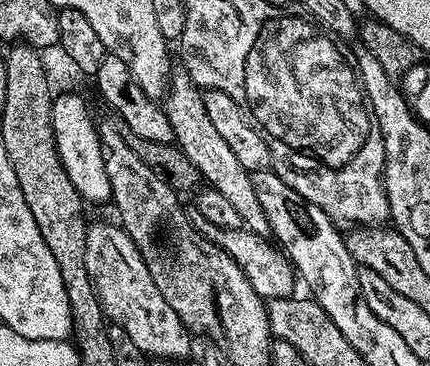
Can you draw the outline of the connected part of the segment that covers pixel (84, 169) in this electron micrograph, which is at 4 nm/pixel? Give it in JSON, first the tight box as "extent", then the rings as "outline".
{"extent":[52,93,111,203],"outline":[[[62,93],[54,97],[52,107],[52,129],[57,153],[68,174],[68,179],[85,202],[102,203],[111,200],[111,184],[107,168],[104,167],[100,151],[99,135],[96,121],[87,111],[85,99],[76,93]]]}

